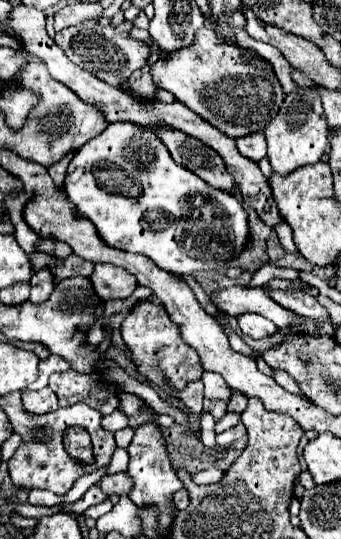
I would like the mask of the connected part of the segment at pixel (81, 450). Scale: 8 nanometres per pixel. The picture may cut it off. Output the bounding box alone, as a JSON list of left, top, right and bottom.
[63,430,93,464]

